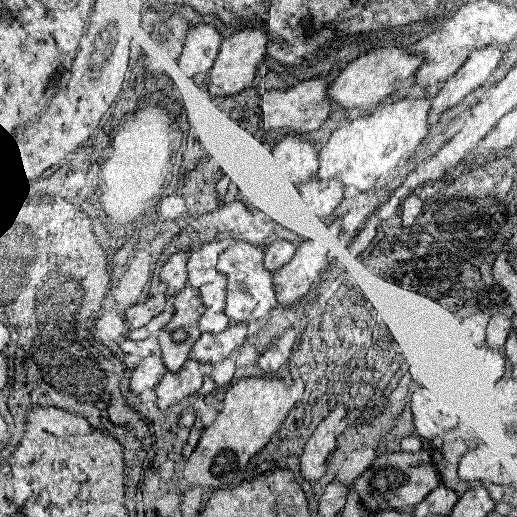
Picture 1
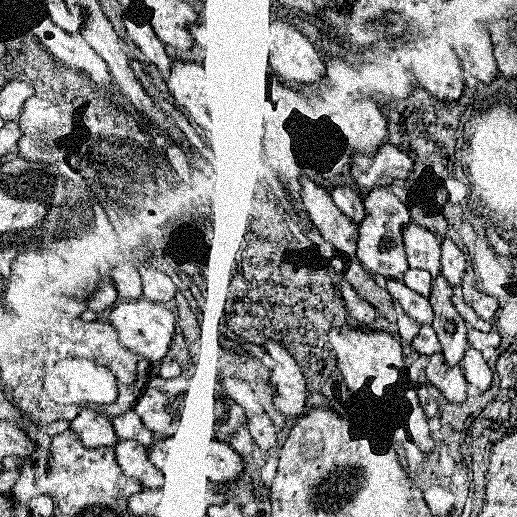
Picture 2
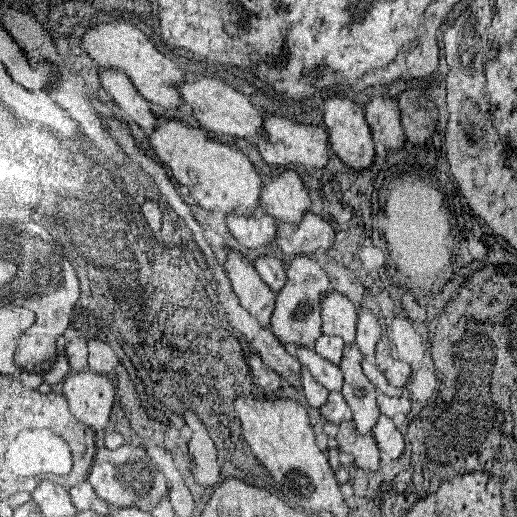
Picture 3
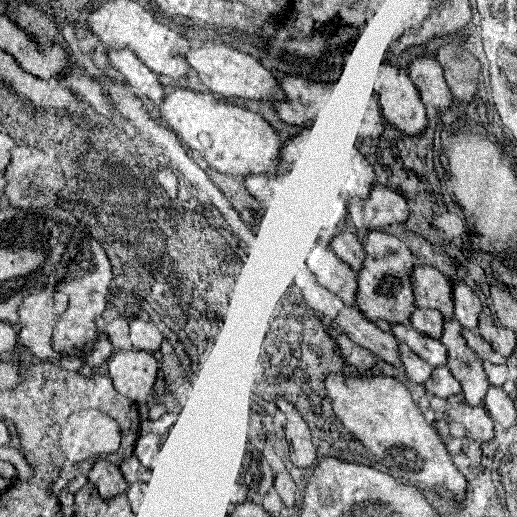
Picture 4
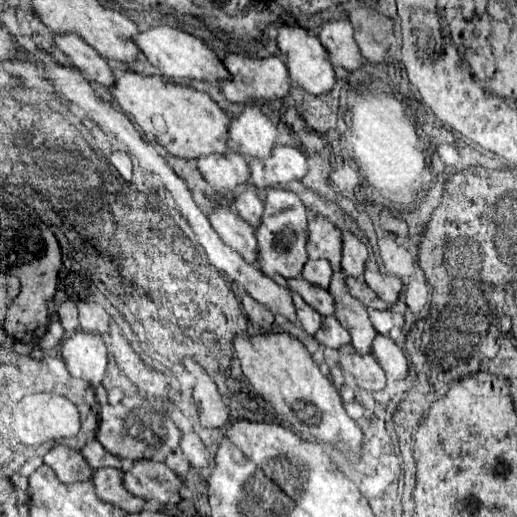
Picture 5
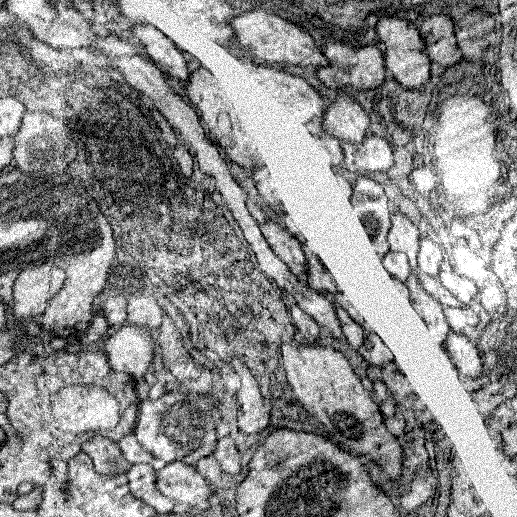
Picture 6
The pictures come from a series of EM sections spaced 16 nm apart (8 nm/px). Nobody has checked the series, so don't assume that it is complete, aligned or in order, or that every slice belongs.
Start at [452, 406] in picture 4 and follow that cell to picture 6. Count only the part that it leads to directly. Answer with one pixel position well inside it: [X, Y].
[406, 389]

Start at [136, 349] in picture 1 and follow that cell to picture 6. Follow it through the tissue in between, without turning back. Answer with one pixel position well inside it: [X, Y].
[457, 317]

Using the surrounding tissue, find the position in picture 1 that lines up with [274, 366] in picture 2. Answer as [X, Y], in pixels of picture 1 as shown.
[334, 433]

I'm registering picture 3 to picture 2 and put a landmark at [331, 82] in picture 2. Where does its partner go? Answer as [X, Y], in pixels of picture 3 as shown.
[266, 132]

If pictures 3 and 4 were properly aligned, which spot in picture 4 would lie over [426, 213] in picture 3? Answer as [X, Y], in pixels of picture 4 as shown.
[490, 169]

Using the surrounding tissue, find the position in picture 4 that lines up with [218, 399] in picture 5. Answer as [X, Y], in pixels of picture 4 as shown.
[308, 440]

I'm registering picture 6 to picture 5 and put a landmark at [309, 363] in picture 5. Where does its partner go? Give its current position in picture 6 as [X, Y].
[352, 376]

